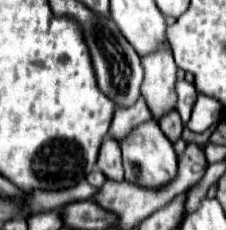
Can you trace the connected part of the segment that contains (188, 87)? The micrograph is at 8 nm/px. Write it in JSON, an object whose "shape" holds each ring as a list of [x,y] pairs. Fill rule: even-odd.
{"shape":[[[184,79],[176,83],[176,91],[178,91],[178,107],[176,107],[176,111],[180,113],[182,123],[186,125],[186,123],[188,123],[188,119],[190,119],[192,107],[194,107],[194,103],[196,103],[198,93],[196,93],[194,85],[192,85],[192,83],[188,83],[188,81],[184,81]]]}

